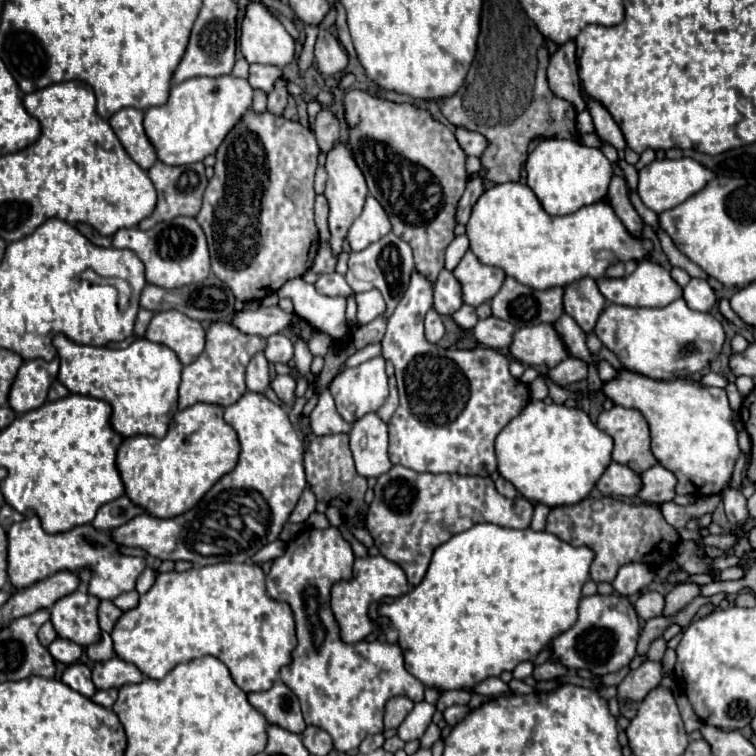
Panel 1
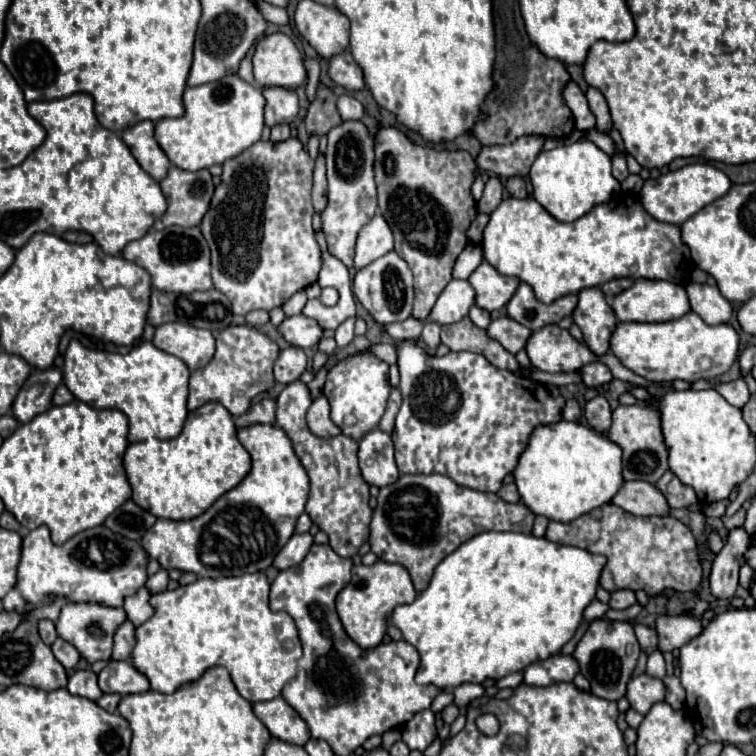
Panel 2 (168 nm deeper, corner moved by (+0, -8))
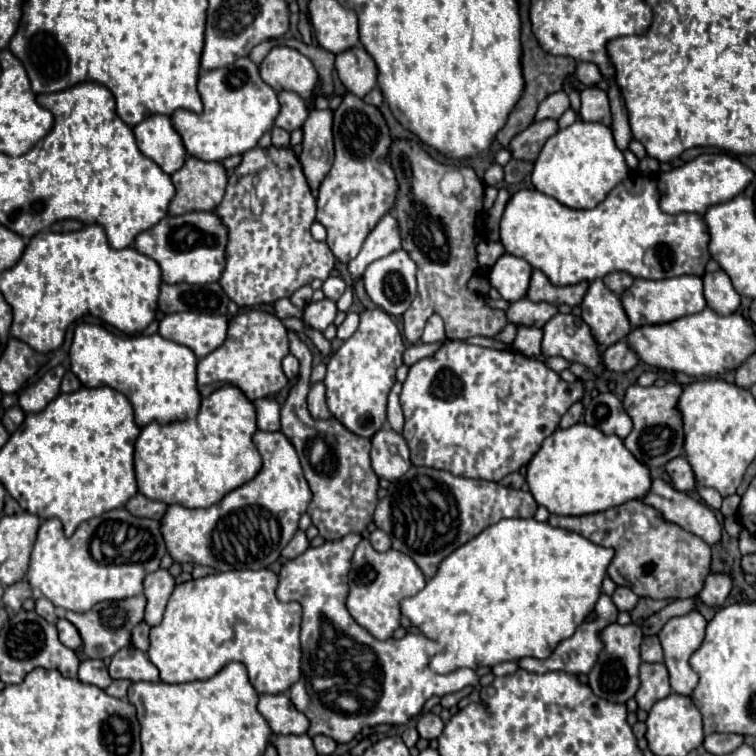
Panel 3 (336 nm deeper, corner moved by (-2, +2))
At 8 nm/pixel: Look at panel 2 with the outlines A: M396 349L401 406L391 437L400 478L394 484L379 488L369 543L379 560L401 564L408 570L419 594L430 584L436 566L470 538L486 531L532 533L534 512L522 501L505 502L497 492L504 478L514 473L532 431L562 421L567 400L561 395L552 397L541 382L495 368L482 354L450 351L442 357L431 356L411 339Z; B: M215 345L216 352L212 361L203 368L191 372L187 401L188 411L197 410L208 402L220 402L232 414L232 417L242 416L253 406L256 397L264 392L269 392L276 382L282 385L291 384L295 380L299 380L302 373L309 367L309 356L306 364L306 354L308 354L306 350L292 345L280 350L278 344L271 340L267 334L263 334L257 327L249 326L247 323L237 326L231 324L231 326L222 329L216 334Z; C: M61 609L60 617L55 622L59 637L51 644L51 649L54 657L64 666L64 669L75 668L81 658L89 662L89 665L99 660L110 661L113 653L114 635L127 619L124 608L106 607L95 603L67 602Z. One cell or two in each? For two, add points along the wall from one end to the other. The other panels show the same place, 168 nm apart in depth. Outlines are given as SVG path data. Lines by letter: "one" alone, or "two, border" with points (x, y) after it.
A: two, border (400, 475), (438, 473), (447, 475), (459, 485), (496, 493)
B: two, border (281, 350), (272, 367), (276, 381)
C: two, border (59, 637), (65, 639), (81, 657)

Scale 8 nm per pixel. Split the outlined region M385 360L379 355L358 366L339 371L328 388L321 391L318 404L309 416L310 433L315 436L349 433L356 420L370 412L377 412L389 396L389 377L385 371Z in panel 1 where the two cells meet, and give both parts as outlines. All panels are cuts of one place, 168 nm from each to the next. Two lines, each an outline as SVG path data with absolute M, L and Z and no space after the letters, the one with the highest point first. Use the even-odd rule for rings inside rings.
M379 355L353 368L347 367L339 371L328 386L338 414L350 425L370 412L377 412L389 396L389 377L385 371L385 360Z
M329 389L321 391L319 396L318 404L309 416L310 433L315 436L349 433L351 425L338 414Z

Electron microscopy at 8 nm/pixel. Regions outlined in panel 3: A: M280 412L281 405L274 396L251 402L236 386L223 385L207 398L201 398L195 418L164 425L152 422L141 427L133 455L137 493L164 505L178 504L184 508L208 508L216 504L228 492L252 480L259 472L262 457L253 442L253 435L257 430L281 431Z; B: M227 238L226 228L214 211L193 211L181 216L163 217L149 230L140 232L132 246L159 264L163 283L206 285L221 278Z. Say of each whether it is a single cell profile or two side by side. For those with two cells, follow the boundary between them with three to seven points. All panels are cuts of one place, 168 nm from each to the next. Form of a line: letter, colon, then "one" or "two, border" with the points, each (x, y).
A: two, border (253, 402), (255, 416), (257, 429)
B: one

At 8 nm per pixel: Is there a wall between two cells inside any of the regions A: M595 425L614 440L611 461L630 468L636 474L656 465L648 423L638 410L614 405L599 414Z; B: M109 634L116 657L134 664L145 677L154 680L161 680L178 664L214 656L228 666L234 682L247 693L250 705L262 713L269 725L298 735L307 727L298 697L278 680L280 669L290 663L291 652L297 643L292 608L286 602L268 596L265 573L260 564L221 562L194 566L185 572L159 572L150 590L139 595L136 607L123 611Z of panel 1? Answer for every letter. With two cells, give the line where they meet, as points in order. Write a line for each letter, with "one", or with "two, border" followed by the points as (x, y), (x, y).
A: one
B: two, border (277, 681), (261, 691), (247, 693)

